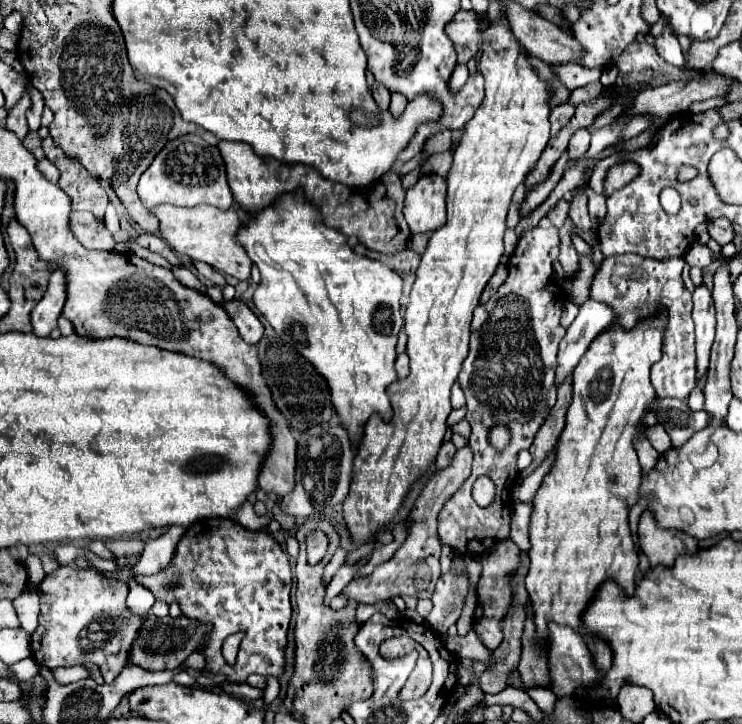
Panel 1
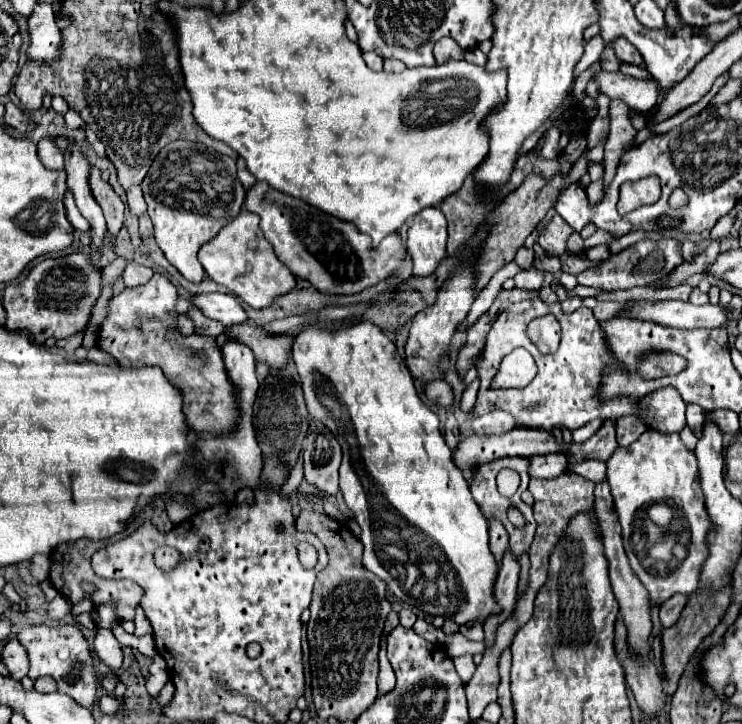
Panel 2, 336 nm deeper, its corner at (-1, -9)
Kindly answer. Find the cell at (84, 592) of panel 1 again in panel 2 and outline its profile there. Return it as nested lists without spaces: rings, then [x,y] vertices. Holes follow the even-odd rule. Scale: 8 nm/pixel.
[[[32,623],[32,625],[24,625],[16,637],[28,651],[28,659],[30,659],[28,675],[32,679],[50,675],[56,679],[60,693],[74,697],[74,701],[80,703],[82,707],[92,707],[92,703],[96,701],[96,689],[100,677],[96,675],[96,667],[94,667],[96,657],[82,633],[82,627],[78,625],[50,627],[46,623]]]

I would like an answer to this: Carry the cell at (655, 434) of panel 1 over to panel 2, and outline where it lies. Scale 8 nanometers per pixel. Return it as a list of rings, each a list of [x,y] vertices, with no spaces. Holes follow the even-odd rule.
[[[632,415],[616,419],[616,437],[618,437],[618,443],[620,443],[622,447],[634,443],[644,431],[646,431],[646,425],[640,423],[640,421],[638,421],[636,417],[632,417]]]

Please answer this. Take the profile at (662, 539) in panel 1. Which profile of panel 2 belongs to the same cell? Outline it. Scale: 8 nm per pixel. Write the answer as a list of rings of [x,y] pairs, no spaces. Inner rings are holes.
[[[676,593],[668,601],[662,603],[662,607],[660,607],[660,623],[662,623],[662,627],[670,627],[674,621],[678,621],[680,611],[684,609],[686,601],[688,601],[686,595]]]

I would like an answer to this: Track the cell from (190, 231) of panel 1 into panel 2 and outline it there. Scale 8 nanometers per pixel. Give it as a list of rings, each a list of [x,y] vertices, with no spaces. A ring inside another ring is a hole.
[[[242,209],[236,219],[224,225],[216,237],[200,247],[198,259],[212,281],[230,289],[256,309],[268,307],[276,295],[288,293],[294,287],[294,275],[290,269],[278,261],[272,245],[262,237],[262,233],[258,237],[258,215],[246,209]]]

